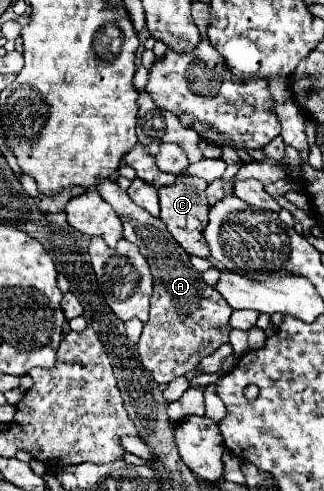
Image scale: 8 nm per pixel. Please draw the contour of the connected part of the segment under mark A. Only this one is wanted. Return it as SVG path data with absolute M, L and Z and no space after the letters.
M102 180L102 184L98 184L96 190L100 192L100 196L104 200L108 200L108 204L114 208L114 212L122 220L122 224L124 224L122 236L126 240L134 242L150 264L150 270L152 270L152 276L154 276L154 294L152 294L152 306L150 306L150 320L144 324L144 332L138 340L138 354L140 354L144 368L152 372L152 378L158 384L168 384L176 376L182 376L182 374L188 374L190 370L194 370L204 356L214 352L220 344L228 342L228 334L232 330L230 324L228 324L232 308L226 304L226 300L222 298L222 294L216 288L212 288L204 282L202 274L190 264L190 256L170 236L170 232L166 230L166 226L162 224L160 218L154 218L144 208L138 208L130 200L130 196L120 190L120 186L114 180Z

